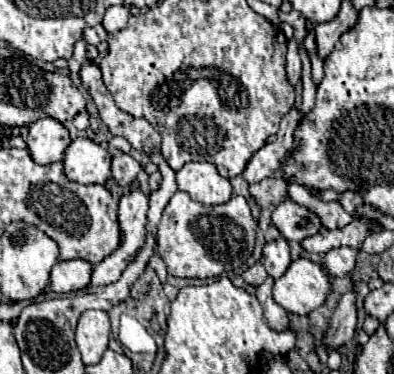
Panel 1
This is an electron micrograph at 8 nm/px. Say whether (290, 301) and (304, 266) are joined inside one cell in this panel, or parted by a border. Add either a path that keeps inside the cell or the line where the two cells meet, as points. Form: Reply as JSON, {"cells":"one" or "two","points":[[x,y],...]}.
{"cells":"one","points":[[299,284]]}

